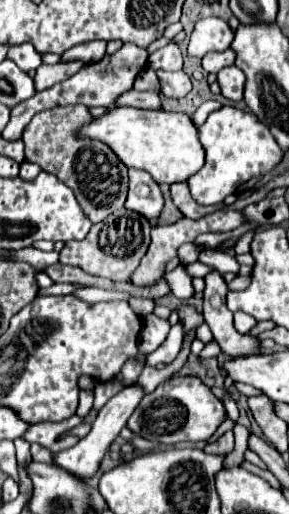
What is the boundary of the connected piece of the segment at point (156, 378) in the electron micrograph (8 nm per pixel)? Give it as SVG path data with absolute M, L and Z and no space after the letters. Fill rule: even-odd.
M196 330L190 331L184 337L181 351L171 365L165 366L163 369L156 369L150 365L145 364L143 371L136 380L143 389L145 394L153 392L158 385L165 382L172 374L179 372L185 364L189 354L192 341L196 338Z

